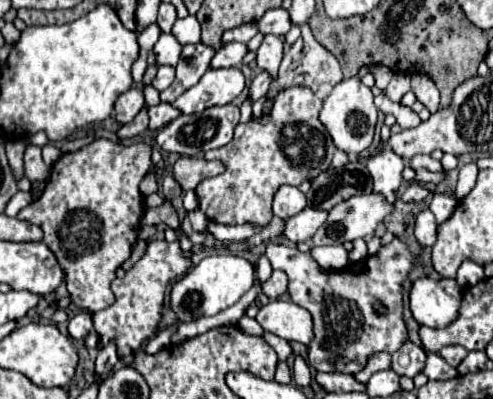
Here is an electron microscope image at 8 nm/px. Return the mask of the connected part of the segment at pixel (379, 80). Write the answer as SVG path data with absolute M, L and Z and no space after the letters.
M374 64L374 66L368 66L368 70L374 74L378 88L386 88L386 86L388 86L388 82L390 82L390 78L392 78L392 70L390 70L390 68Z

